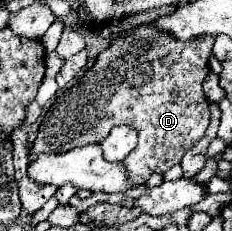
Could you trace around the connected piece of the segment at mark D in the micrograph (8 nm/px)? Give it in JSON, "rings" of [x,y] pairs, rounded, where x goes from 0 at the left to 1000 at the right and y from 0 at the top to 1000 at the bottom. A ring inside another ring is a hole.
{"rings":[[[621,100],[543,134],[474,203],[457,203],[405,264],[397,290],[276,403],[259,403],[216,472],[190,489],[164,550],[164,584],[138,619],[138,662],[284,662],[319,636],[379,619],[431,619],[457,576],[500,541],[560,541],[595,567],[603,610],[530,710],[560,792],[612,797],[655,749],[716,749],[741,714],[776,706],[784,671],[836,636],[905,541],[905,446],[871,385],[897,325],[897,247],[914,238],[922,160],[828,160],[810,177],[750,169],[733,143],[672,117],[672,100]]]}

